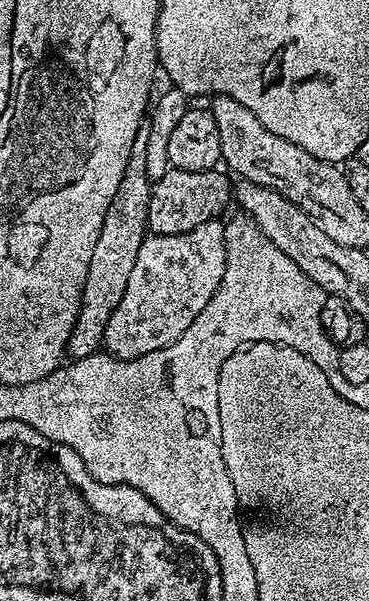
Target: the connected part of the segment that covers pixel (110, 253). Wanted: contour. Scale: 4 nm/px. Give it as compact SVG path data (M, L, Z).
M145 124L139 126L137 136L133 140L129 164L125 164L121 184L117 184L117 193L109 204L109 212L105 212L105 224L101 224L101 232L93 248L93 257L89 260L81 308L69 343L69 354L72 359L100 353L105 336L105 324L109 324L109 316L113 316L117 304L121 304L121 296L125 296L129 276L133 273L133 264L137 261L137 252L148 233L147 213L153 185L153 179L145 168L145 148L148 141L149 128Z

